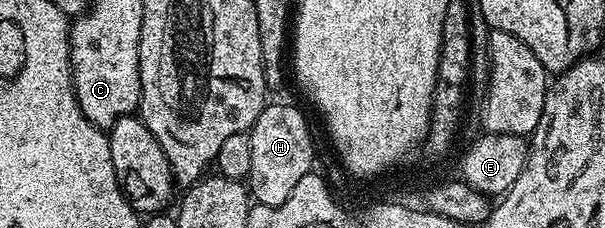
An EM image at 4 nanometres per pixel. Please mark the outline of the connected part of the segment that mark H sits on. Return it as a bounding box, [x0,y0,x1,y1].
[246,103,313,208]

